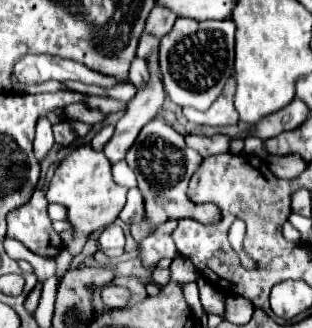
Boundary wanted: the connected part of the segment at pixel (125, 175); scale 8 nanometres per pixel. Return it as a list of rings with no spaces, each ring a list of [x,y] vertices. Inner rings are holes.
[[[119,160],[119,164],[113,164],[113,178],[115,178],[115,182],[121,184],[121,186],[127,186],[127,188],[137,186],[135,172],[131,172],[131,168],[127,166],[125,160]]]

